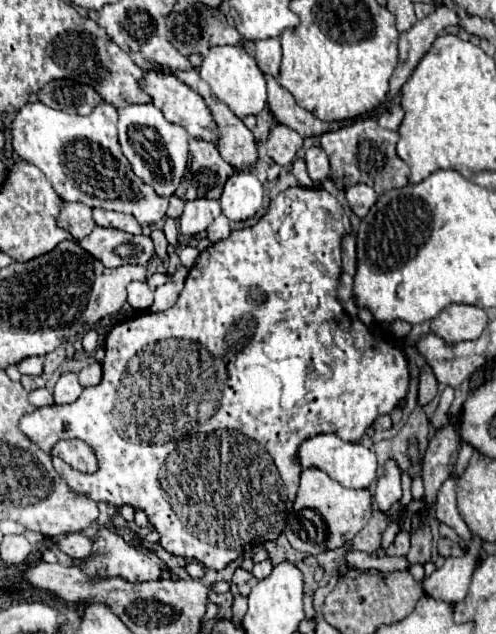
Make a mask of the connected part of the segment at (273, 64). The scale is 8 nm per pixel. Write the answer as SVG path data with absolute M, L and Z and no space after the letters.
M267 38L255 42L255 58L263 74L271 74L277 78L281 68L281 42L279 38Z

